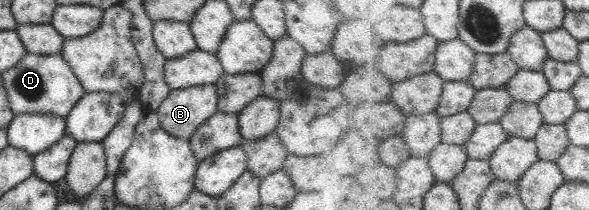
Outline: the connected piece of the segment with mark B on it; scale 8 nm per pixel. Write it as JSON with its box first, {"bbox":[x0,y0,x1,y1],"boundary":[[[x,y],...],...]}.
{"bbox":[155,85,217,141],"boundary":[[[213,85],[190,86],[170,90],[155,113],[166,134],[187,141],[207,118],[217,112],[216,104]]]}

